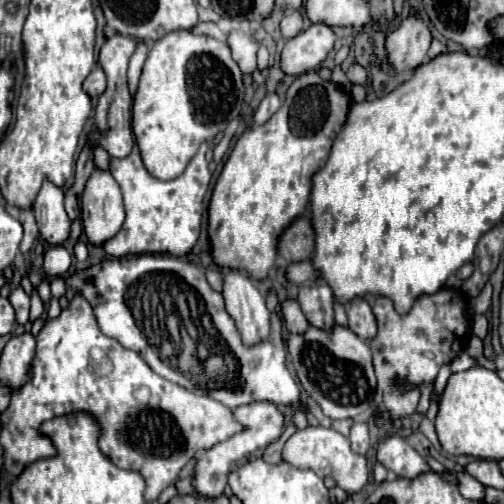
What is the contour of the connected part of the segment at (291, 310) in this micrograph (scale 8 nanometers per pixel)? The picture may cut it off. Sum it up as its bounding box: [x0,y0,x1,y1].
[280,299,308,333]

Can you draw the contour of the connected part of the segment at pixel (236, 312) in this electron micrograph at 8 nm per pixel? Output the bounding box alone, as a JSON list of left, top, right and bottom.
[224,271,270,345]

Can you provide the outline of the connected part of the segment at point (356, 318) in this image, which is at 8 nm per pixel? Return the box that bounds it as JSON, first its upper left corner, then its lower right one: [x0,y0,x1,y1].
[346,297,376,339]

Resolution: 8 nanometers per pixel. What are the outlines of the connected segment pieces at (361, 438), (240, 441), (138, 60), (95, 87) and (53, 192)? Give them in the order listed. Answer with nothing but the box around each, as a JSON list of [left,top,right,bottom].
[[350,421,370,455],[194,401,284,497],[128,41,148,93],[82,65,106,99],[32,181,70,245]]

